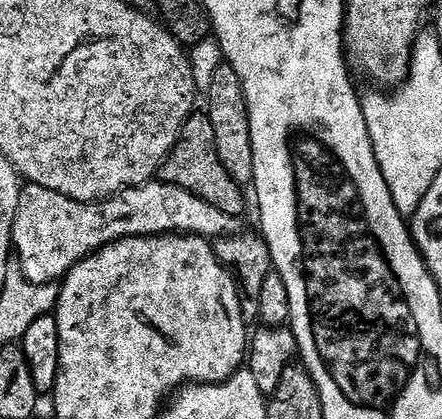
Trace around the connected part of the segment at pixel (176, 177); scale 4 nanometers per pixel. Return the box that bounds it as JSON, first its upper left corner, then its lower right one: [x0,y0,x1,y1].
[161,115,247,218]

